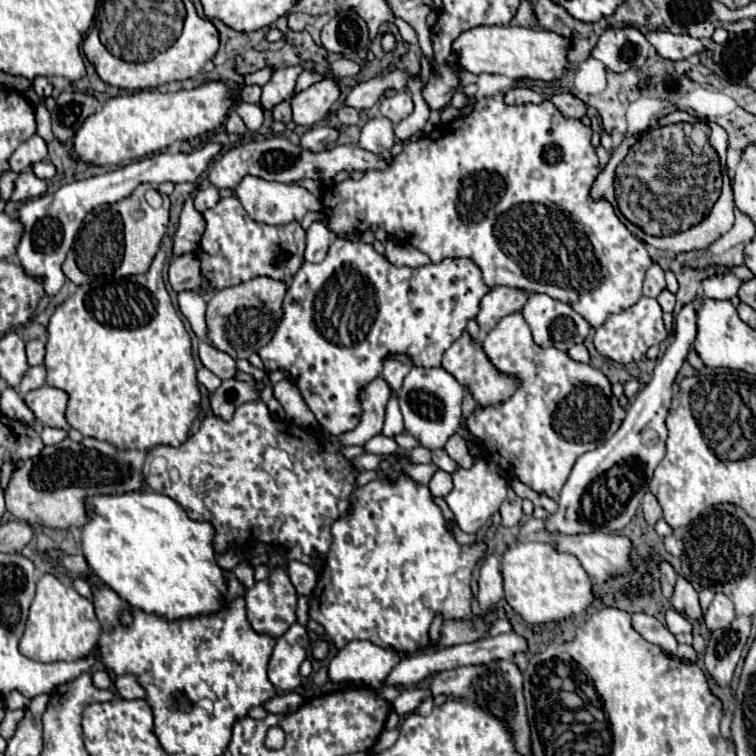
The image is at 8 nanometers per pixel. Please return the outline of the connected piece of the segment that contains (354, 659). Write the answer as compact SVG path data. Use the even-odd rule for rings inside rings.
M370 641L348 642L328 663L332 681L363 681L370 687L380 687L380 681L410 653L392 647L378 647Z

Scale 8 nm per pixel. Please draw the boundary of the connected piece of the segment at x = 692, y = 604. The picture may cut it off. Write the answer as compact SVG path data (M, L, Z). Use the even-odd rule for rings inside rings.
M684 577L676 579L676 587L674 587L674 593L670 597L670 603L678 613L682 613L690 619L702 619L702 611L698 605L698 593Z

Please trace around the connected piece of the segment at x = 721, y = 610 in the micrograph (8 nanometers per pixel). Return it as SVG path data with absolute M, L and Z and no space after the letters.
M716 593L710 607L708 607L708 613L704 617L704 623L710 631L714 629L722 629L722 627L728 627L734 619L734 605L732 601L724 595L724 593Z

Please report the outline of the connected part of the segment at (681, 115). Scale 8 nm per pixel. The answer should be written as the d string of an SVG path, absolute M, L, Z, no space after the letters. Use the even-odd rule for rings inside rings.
M676 110L673 113L668 114L667 116L661 118L659 120L659 125L665 126L665 125L668 125L668 124L671 124L671 123L675 124L675 123L678 123L678 122L695 123L697 121L698 121L697 118L692 117L687 112L681 111L681 110Z

